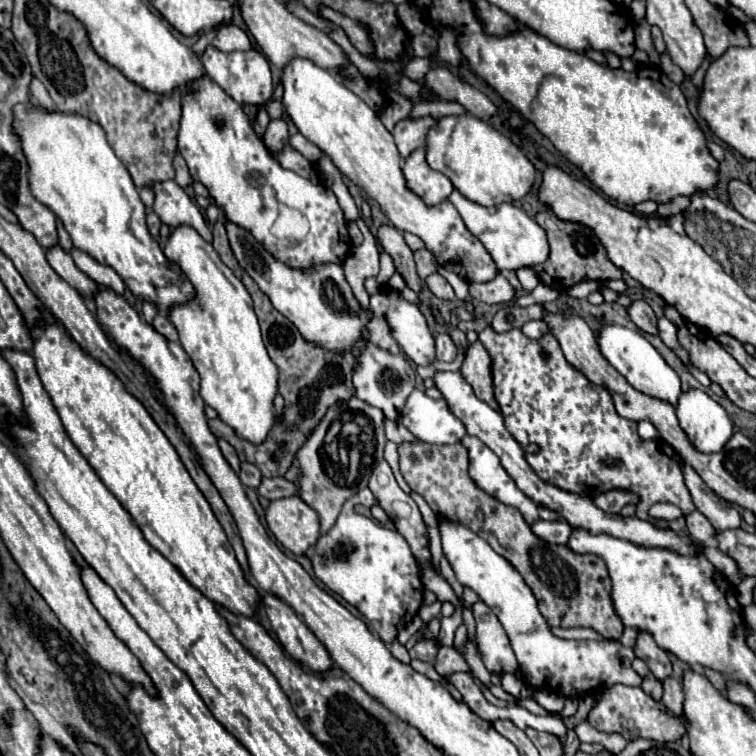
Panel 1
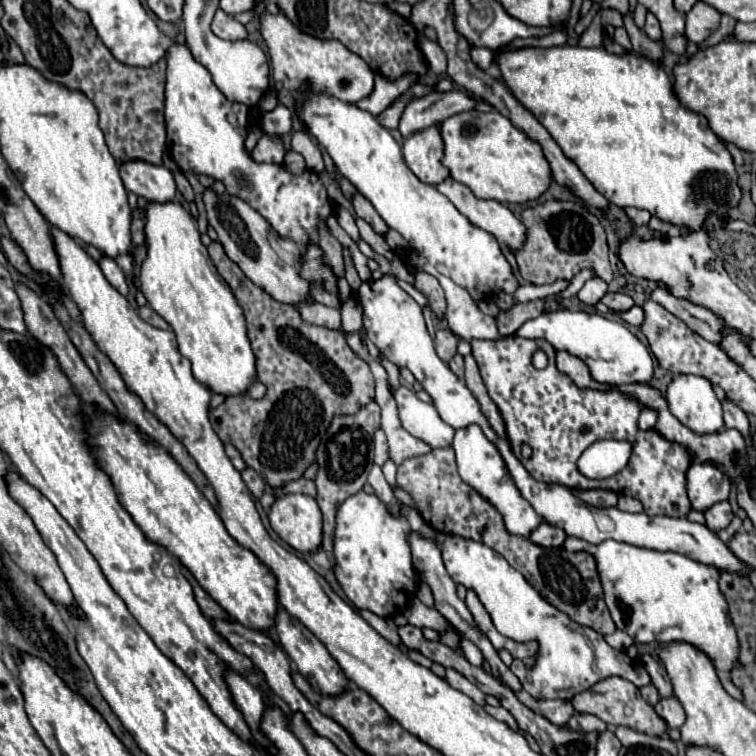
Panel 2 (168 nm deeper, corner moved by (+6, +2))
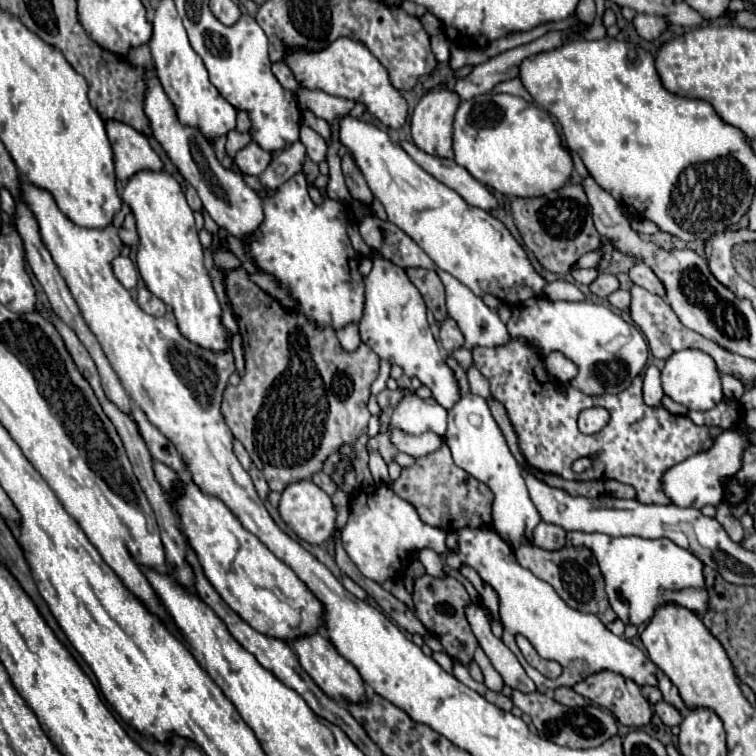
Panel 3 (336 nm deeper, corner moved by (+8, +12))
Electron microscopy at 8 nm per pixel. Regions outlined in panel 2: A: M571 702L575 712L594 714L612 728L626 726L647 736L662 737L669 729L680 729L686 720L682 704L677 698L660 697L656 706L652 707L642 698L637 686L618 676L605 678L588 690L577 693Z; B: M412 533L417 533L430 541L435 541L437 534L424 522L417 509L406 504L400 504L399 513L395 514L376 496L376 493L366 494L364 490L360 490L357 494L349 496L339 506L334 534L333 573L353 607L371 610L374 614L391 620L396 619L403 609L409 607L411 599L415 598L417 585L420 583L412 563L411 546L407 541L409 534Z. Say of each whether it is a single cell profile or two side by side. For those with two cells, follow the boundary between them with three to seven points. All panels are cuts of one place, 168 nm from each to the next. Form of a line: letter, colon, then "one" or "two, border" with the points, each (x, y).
A: two, border (653, 706), (655, 713), (668, 729)
B: one

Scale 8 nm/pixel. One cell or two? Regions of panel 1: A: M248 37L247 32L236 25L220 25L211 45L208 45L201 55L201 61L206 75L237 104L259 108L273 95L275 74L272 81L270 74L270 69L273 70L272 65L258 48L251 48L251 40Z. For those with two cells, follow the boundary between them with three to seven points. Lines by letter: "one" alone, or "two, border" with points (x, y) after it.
A: two, border (210, 47), (226, 52), (251, 49)

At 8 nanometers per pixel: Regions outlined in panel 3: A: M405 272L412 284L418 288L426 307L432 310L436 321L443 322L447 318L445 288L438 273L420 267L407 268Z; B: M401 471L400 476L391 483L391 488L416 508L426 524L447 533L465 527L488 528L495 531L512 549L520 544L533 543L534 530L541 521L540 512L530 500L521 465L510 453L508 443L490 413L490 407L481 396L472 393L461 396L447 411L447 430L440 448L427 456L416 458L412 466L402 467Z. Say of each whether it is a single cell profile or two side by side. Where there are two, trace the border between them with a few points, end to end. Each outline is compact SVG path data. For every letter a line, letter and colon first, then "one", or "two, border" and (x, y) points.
A: one
B: two, border (443, 443), (448, 446), (453, 461), (481, 481), (492, 493), (491, 518), (493, 529)

